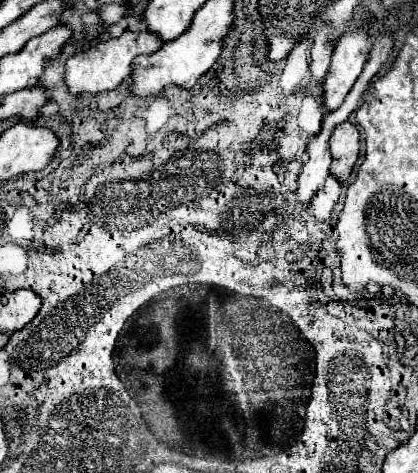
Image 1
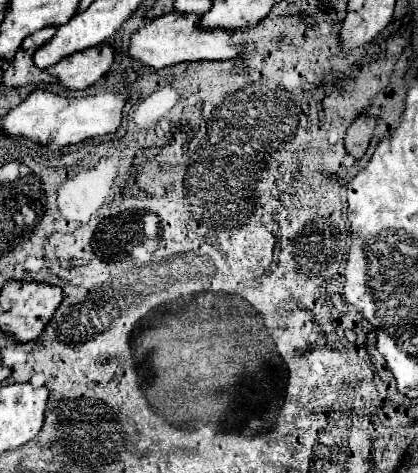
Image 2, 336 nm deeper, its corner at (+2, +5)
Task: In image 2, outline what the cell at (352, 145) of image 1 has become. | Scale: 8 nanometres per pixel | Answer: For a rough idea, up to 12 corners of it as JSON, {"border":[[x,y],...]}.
{"border":[[359,116],[347,128],[345,150],[361,158],[375,120]]}

